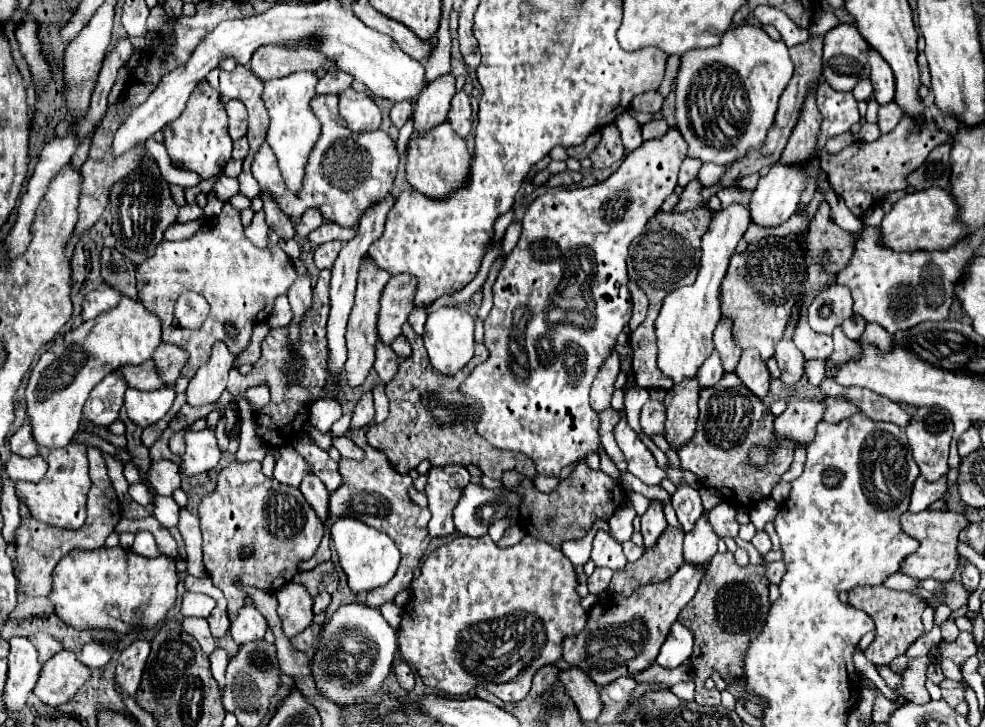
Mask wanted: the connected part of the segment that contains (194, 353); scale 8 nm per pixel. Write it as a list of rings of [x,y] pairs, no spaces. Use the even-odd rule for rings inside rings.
[[[229,202],[223,204],[219,216],[205,218],[201,228],[187,240],[167,242],[163,240],[155,254],[137,266],[137,290],[143,306],[159,316],[161,320],[161,340],[165,344],[177,344],[187,352],[185,368],[181,376],[193,378],[197,368],[209,360],[213,342],[221,340],[227,344],[229,352],[237,358],[251,342],[255,324],[265,322],[271,316],[275,298],[287,294],[295,280],[295,268],[291,258],[275,244],[267,248],[257,248],[245,234],[241,226],[241,212]],[[193,290],[203,294],[211,304],[211,314],[199,330],[187,330],[175,320],[175,300],[181,292]],[[225,322],[233,322],[239,330],[239,338],[229,338],[223,330]]]

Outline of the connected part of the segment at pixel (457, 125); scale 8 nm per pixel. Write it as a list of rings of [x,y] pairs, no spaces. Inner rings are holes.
[[[459,90],[453,100],[451,100],[451,110],[449,110],[449,122],[453,126],[453,130],[459,134],[459,136],[467,136],[471,132],[471,126],[473,126],[473,110],[471,110],[471,102],[469,102],[469,96]]]

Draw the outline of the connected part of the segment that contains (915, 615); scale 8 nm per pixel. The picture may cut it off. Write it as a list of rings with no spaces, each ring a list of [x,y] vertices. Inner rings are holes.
[[[857,586],[849,592],[849,602],[857,610],[867,612],[875,620],[875,640],[865,650],[865,656],[875,664],[889,664],[897,656],[905,654],[905,650],[923,634],[921,614],[927,602],[911,592],[897,592],[885,586]]]

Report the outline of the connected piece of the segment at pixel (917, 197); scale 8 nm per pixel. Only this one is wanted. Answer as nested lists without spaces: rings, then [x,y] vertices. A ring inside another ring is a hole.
[[[929,188],[923,192],[911,192],[897,200],[881,220],[879,240],[885,248],[893,252],[913,252],[913,250],[947,250],[959,238],[965,236],[965,226],[957,220],[957,206],[947,190]]]

